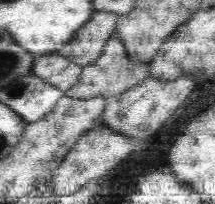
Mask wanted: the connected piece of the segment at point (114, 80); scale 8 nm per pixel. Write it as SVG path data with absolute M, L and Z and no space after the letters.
M113 33L113 38L105 45L104 52L97 58L97 61L84 66L83 74L72 88L64 92L69 99L87 100L115 97L131 91L137 85L141 85L145 79L149 78L148 64L133 65L128 61L123 44Z

